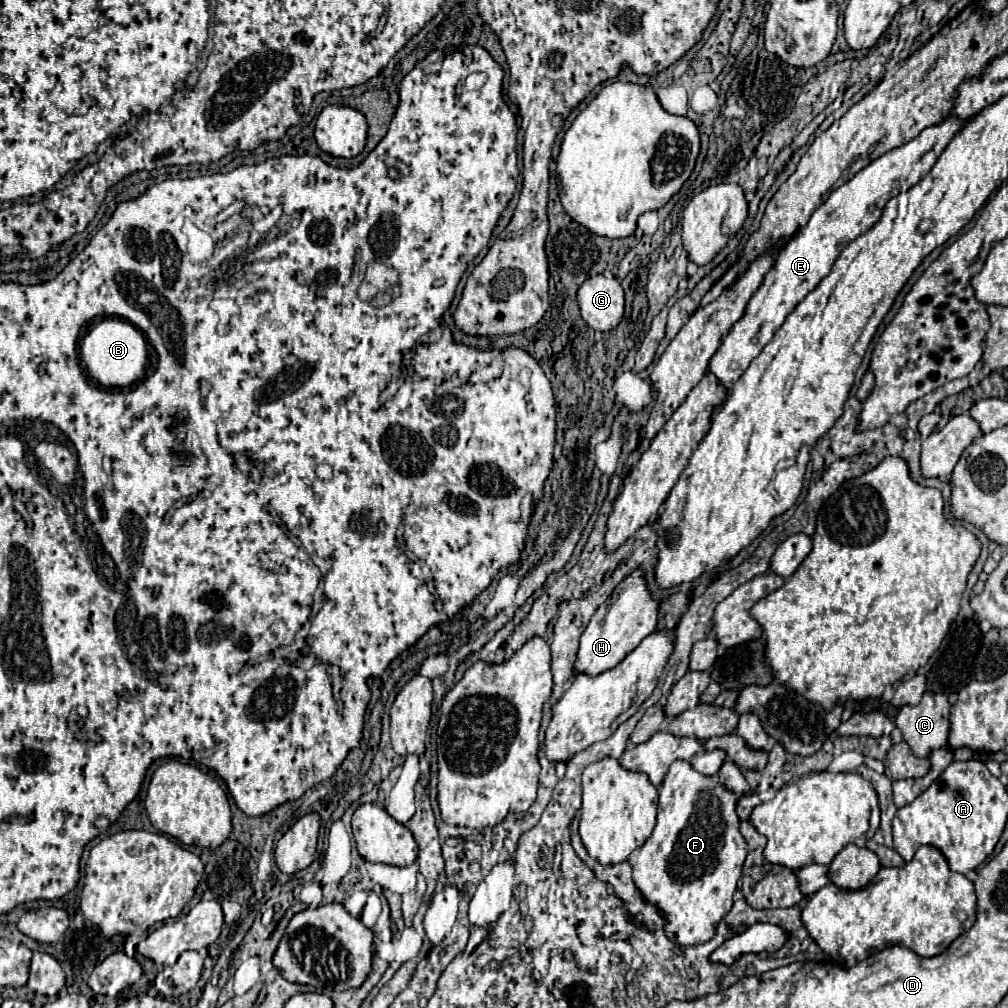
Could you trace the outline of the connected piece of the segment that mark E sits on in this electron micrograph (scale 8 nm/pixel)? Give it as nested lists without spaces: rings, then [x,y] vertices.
[[[954,117],[944,119],[938,125],[926,127],[912,141],[884,153],[860,173],[856,173],[848,183],[840,185],[810,217],[808,225],[802,227],[776,255],[772,269],[764,275],[760,287],[754,291],[752,299],[746,305],[742,319],[738,319],[732,329],[722,337],[718,351],[712,355],[708,371],[714,373],[716,383],[726,389],[726,395],[732,391],[734,383],[748,369],[750,361],[760,355],[768,345],[774,333],[782,327],[784,319],[792,309],[826,277],[838,259],[840,251],[854,241],[858,235],[866,233],[882,215],[882,207],[896,197],[902,189],[916,185],[936,163],[938,155],[944,151],[948,141],[964,127],[964,121],[954,121]]]

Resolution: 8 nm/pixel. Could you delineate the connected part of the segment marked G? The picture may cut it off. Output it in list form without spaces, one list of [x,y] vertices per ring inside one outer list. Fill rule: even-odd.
[[[596,275],[586,279],[576,299],[582,319],[596,331],[610,331],[624,315],[624,291],[614,277]]]

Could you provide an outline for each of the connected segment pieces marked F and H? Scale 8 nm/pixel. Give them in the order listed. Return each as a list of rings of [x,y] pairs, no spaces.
[[[684,759],[674,761],[662,781],[658,821],[652,835],[646,839],[642,849],[638,849],[632,879],[644,899],[666,913],[666,935],[678,945],[698,945],[710,941],[718,921],[732,909],[732,897],[746,859],[746,841],[738,831],[740,819],[736,815],[736,801],[738,795],[726,789],[716,775],[702,775]]]
[[[640,569],[634,571],[614,593],[598,607],[594,617],[590,619],[586,631],[580,637],[580,649],[578,659],[574,665],[576,675],[590,675],[596,677],[608,669],[614,669],[628,653],[632,653],[656,627],[656,615],[658,615],[658,603],[650,599],[646,581],[642,579]]]

